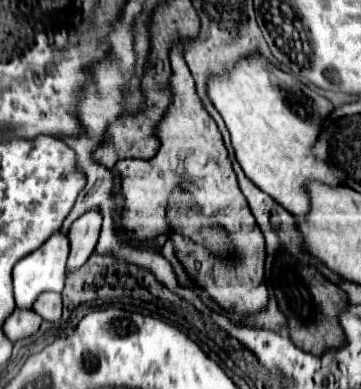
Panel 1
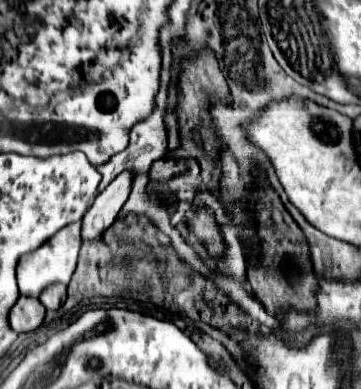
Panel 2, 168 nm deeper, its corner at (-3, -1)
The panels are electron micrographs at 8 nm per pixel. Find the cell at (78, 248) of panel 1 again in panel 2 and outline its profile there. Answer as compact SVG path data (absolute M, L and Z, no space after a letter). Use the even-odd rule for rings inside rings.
M133 170L121 172L103 192L95 196L91 208L83 216L83 230L81 230L83 238L97 238L105 232L105 228L109 228L115 222L119 210L129 198L131 184L135 178L133 174L135 174Z

